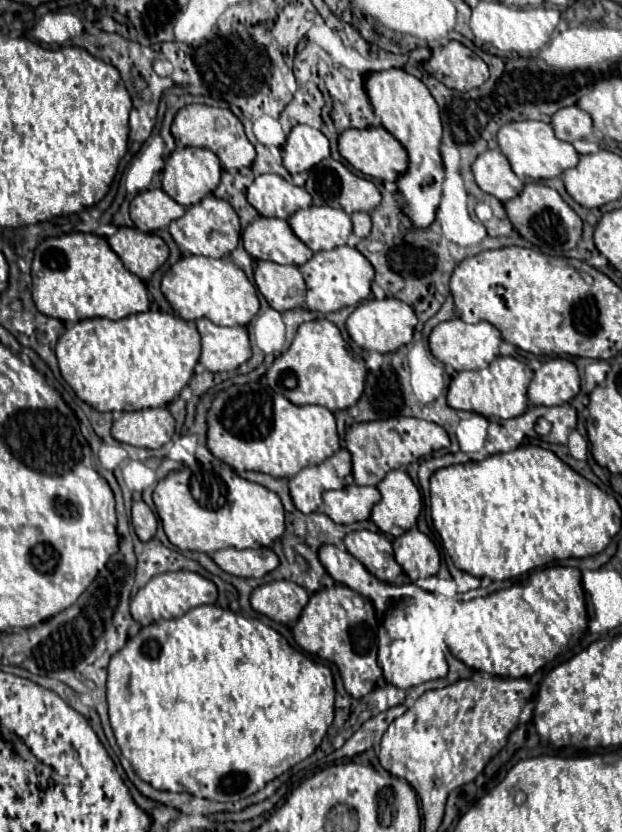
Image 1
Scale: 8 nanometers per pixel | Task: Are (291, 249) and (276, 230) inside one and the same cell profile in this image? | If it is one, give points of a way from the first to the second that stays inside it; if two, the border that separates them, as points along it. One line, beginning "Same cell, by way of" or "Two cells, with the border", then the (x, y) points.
Same cell, by way of (280, 242)

